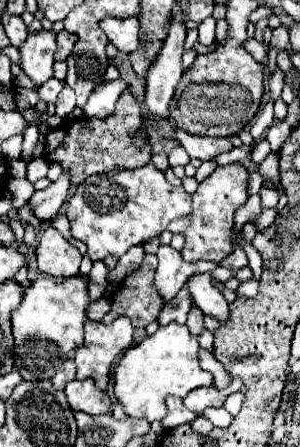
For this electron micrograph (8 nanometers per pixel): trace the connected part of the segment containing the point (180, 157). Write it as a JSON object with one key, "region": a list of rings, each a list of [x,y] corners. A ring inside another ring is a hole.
{"region":[[[177,147],[177,149],[173,149],[171,153],[169,153],[169,165],[171,167],[175,167],[175,165],[187,165],[189,163],[189,155],[185,153],[185,149],[183,147]]]}

